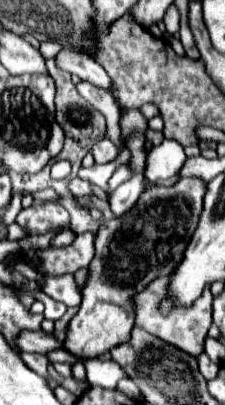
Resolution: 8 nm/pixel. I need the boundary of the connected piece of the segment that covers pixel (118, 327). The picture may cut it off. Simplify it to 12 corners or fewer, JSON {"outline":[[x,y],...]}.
{"outline":[[206,183],[146,189],[102,221],[66,351],[130,339],[134,295],[168,277]]}

